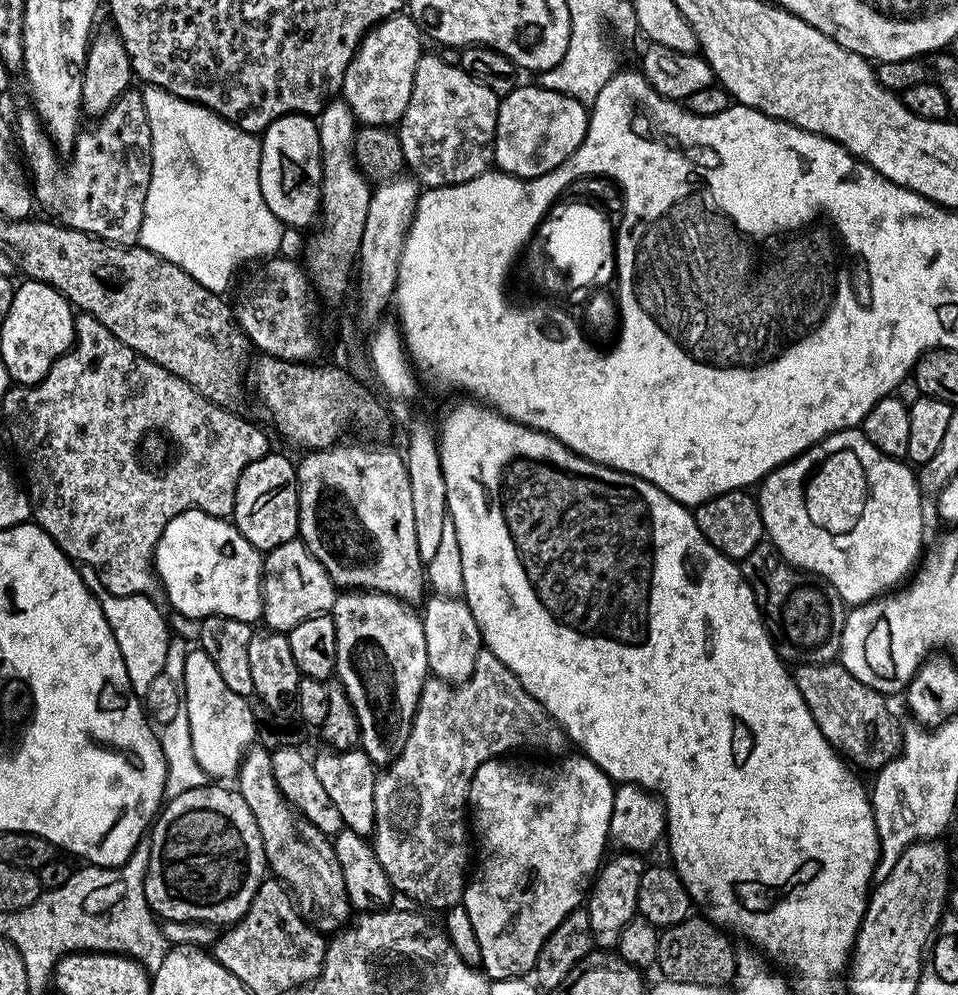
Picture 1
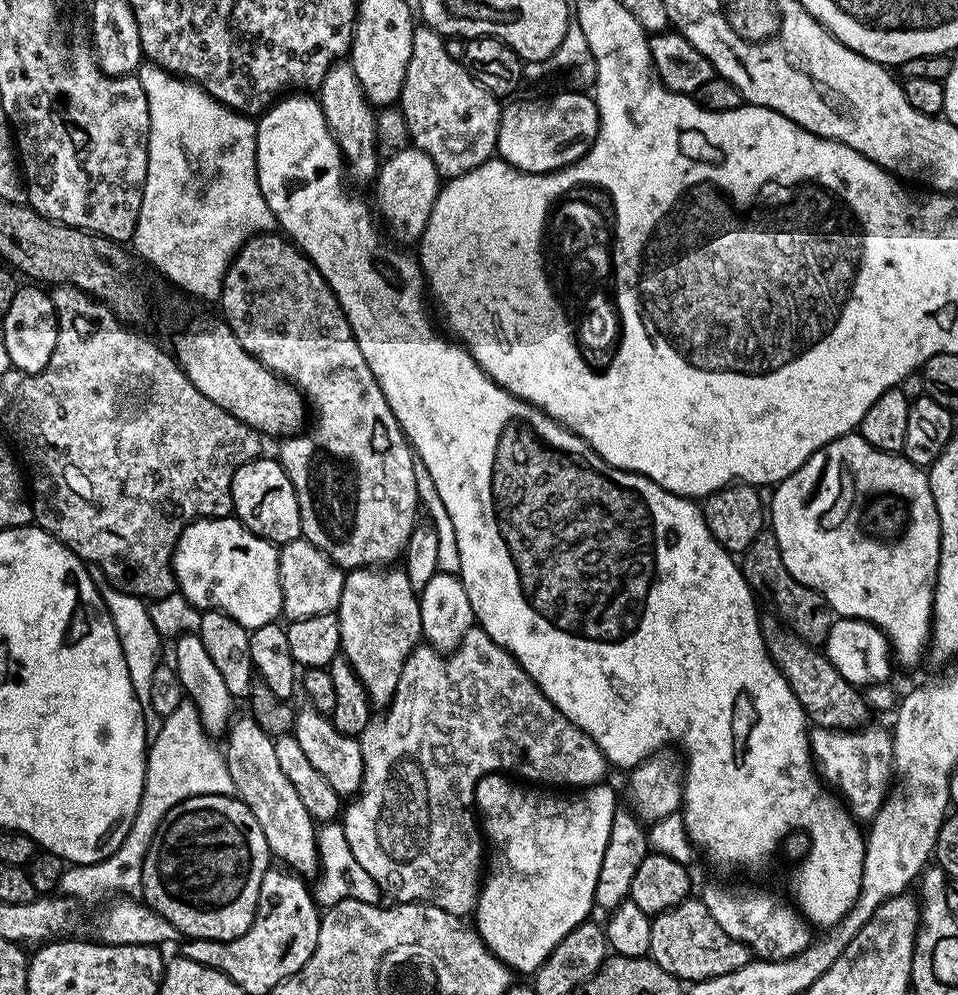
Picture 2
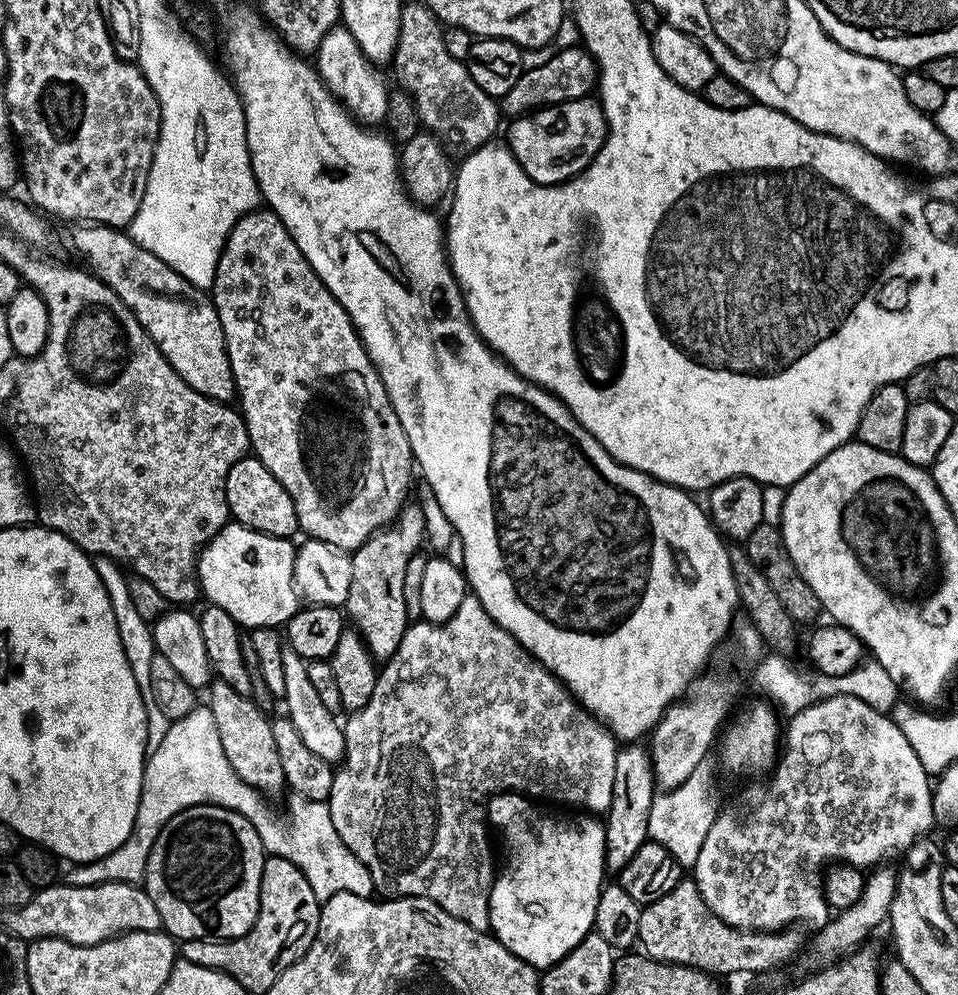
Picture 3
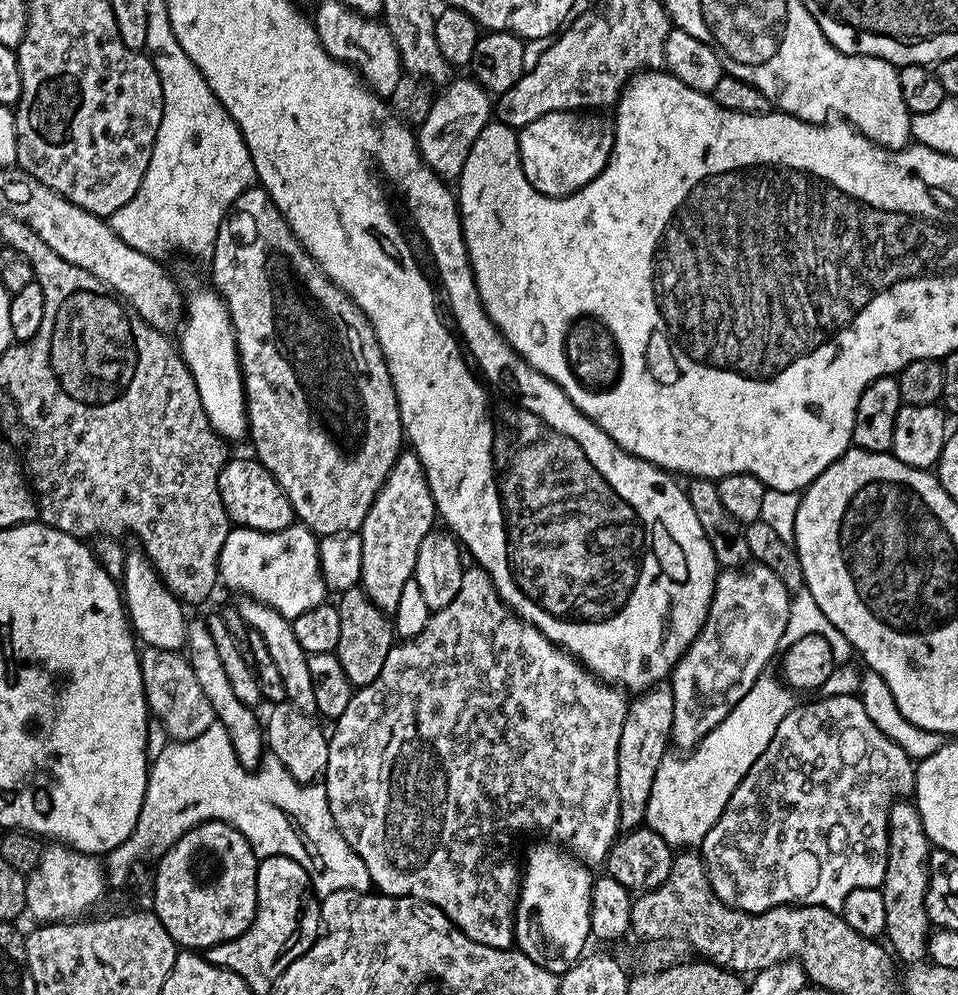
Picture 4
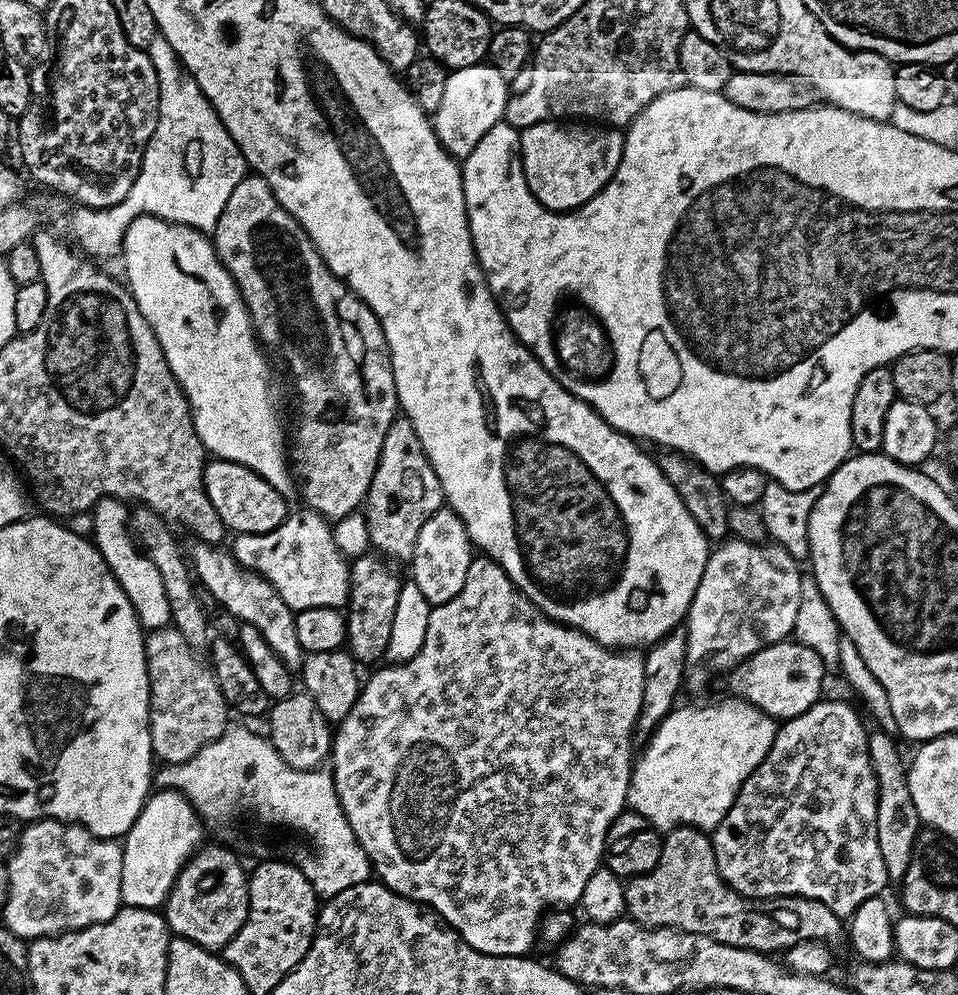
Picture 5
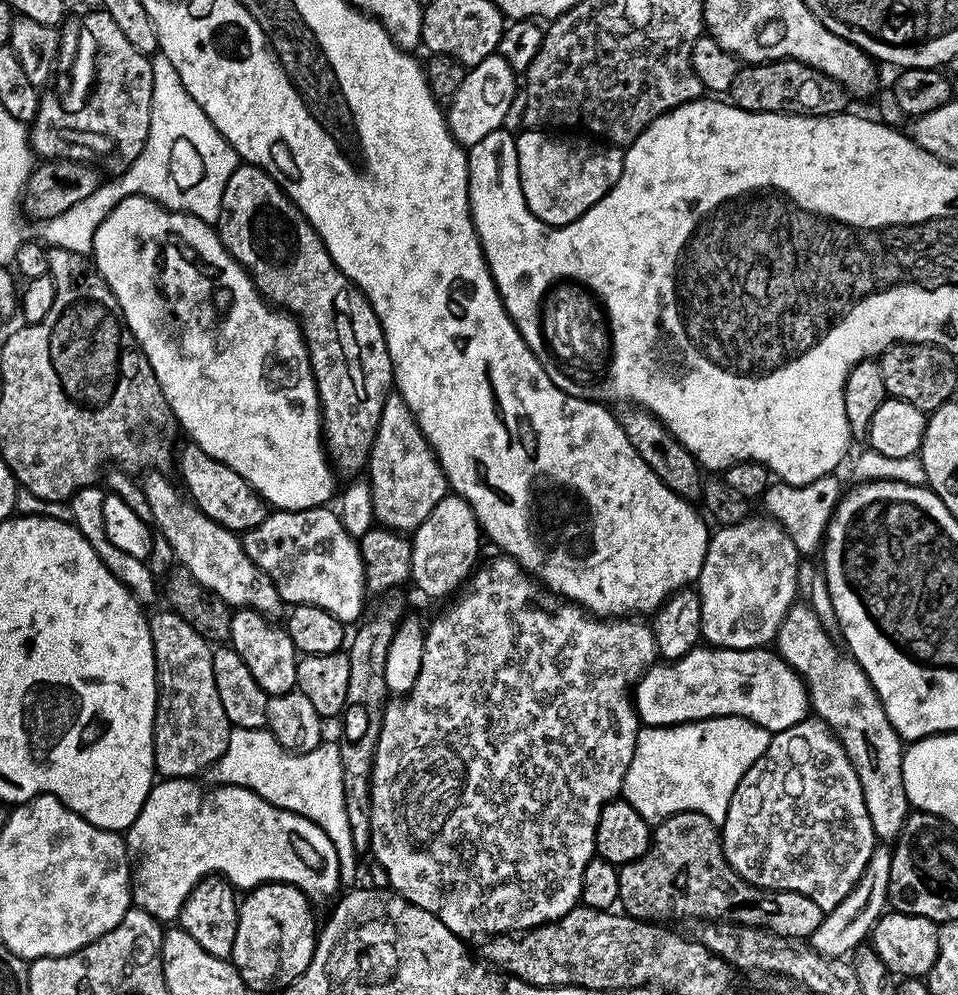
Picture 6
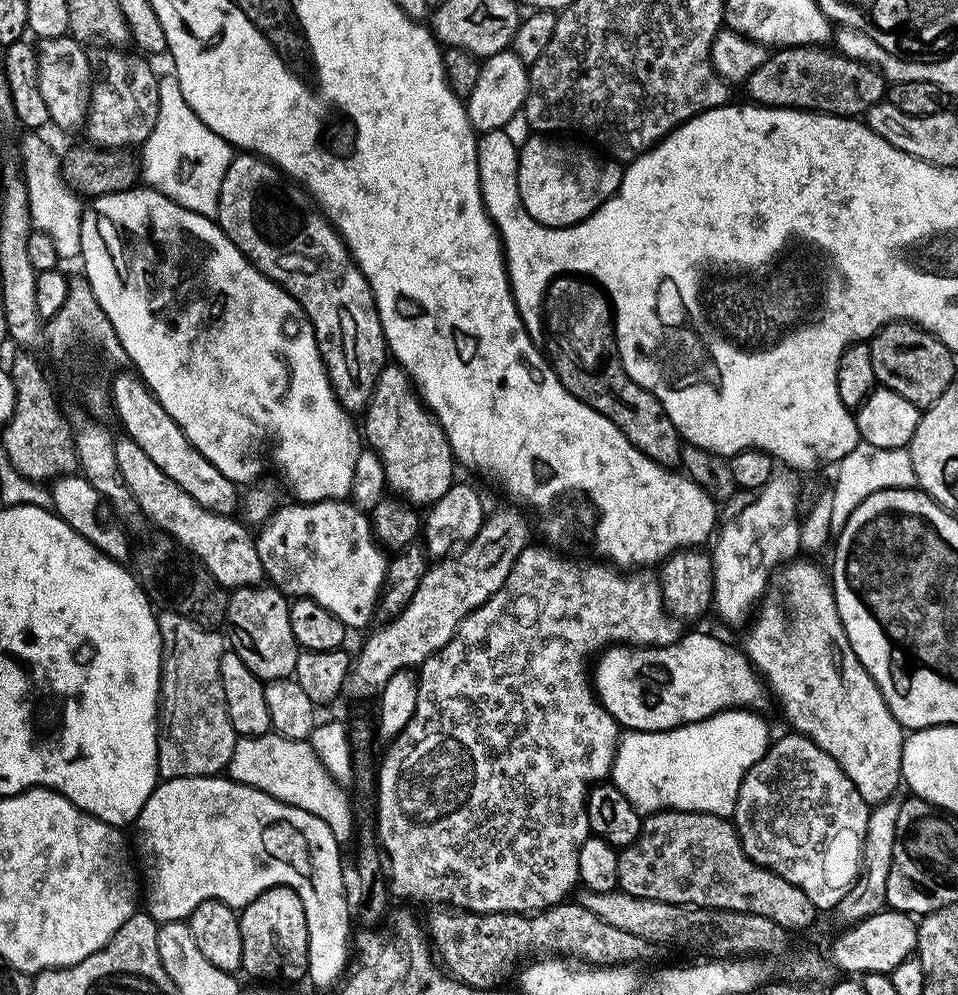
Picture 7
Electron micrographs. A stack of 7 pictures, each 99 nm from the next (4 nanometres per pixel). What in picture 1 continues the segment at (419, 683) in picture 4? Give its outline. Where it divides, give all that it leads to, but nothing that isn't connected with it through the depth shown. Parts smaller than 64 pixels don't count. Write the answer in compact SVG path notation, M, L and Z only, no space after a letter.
M487 650L480 651L478 662L474 662L474 674L470 674L470 678L466 682L453 686L447 684L445 680L435 678L425 680L424 689L420 691L420 701L412 719L412 729L406 738L406 746L400 751L399 756L377 775L376 785L374 786L374 818L376 819L376 828L372 831L370 843L373 852L376 853L378 862L382 866L382 870L388 875L388 880L392 883L393 889L408 895L410 899L419 905L424 904L432 908L440 908L440 910L447 910L455 905L459 905L464 898L466 873L470 868L470 824L466 819L466 813L470 808L468 791L478 766L482 766L482 762L487 760L500 758L505 754L512 754L515 748L545 748L548 752L556 752L563 744L566 744L566 737L556 721L552 719L552 715L525 690L522 682L518 682L518 678L509 668L502 666L502 662L498 662L498 658L494 658L492 652Z

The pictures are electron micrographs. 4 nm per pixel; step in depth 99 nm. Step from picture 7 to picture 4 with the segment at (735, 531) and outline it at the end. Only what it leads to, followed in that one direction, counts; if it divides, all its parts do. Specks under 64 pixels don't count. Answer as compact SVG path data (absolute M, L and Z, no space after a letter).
M755 562L742 568L730 568L721 571L716 578L714 594L708 607L708 613L704 619L704 625L700 627L700 633L694 638L694 642L684 651L684 657L676 663L672 670L670 683L674 694L674 726L672 727L672 744L680 747L680 750L691 750L702 742L746 694L758 682L758 678L765 675L768 663L772 655L779 653L782 648L782 634L786 630L786 622L790 614L792 601L788 587L766 566Z

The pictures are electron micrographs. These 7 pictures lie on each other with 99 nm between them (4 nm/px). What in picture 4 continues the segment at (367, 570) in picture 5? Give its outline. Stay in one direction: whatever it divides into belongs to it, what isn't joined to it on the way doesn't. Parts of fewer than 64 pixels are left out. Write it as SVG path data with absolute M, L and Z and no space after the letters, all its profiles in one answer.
M357 586L339 593L335 601L338 619L342 621L338 633L338 646L335 653L338 663L342 666L346 678L350 678L353 689L365 688L378 678L386 662L386 654L390 654L394 643L394 624L389 613L382 611L364 592L363 587Z

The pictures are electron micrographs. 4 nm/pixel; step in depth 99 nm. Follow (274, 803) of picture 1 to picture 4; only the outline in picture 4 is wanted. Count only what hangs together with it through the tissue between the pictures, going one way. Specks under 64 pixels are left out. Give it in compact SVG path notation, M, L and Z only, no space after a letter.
M207 619L188 620L186 630L186 642L184 643L186 655L190 666L198 678L202 691L206 693L206 699L214 710L216 719L222 726L228 728L230 742L234 748L234 754L243 768L259 768L261 760L266 755L266 741L264 739L264 725L261 717L256 717L253 705L244 704L234 695L234 689L230 687L230 681L226 669L222 667L222 657L218 655L218 649L214 647L214 638L210 635Z

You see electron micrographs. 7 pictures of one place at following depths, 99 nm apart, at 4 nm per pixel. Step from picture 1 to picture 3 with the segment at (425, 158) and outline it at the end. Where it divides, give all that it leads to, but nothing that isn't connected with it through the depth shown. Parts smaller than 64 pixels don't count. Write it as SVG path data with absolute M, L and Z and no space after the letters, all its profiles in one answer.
M422 2L404 4L395 64L396 76L400 79L399 87L414 98L421 125L449 149L461 148L461 153L467 154L495 137L492 135L502 121L497 101L487 96L482 86L470 78L465 61L450 58L450 54L446 54L441 21Z

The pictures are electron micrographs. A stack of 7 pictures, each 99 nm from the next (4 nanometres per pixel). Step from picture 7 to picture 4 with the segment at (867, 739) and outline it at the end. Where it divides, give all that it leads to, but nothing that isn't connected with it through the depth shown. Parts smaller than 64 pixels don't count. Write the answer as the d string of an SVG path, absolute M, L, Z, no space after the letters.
M904 798L897 799L888 811L888 861L880 893L886 902L884 932L888 936L887 943L891 951L899 959L901 956L904 962L923 961L928 950L930 921L924 903L928 889L929 855L928 835L922 826L920 811L915 803L908 801L907 804Z

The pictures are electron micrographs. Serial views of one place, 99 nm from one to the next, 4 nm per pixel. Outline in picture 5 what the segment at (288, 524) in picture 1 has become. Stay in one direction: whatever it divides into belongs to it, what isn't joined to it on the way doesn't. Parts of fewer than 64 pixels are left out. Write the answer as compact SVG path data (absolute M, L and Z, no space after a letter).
M212 458L204 465L204 489L218 510L218 518L229 533L266 534L278 526L290 514L285 493L274 490L266 478L262 478L246 465L229 460Z

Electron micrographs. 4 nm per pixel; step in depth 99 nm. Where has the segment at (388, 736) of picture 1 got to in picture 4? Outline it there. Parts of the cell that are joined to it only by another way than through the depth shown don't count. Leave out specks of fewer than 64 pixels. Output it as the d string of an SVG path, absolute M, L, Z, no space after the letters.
M411 450L401 451L390 474L385 478L379 494L374 498L359 530L362 542L362 574L360 584L364 592L382 611L395 614L402 586L413 579L422 538L433 531L438 513L422 462Z

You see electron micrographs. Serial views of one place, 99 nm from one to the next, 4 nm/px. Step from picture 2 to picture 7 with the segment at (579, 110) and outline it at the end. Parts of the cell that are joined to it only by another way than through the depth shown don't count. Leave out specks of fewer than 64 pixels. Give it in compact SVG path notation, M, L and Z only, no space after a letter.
M532 134L529 137L529 140L525 144L521 143L518 148L518 194L530 218L534 218L539 224L545 224L547 228L568 228L571 224L584 220L592 212L597 212L618 190L624 177L621 161L605 158L599 151L591 152L587 143L571 144L568 141L571 139L568 138L557 138L552 134Z

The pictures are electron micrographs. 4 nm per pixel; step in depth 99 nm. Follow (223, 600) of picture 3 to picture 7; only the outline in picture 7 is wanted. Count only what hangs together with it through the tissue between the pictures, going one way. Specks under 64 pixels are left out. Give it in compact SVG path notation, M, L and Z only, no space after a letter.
M347 499L319 500L317 504L291 503L277 508L267 524L259 529L260 536L258 532L255 537L265 577L289 598L307 598L318 602L318 606L326 606L330 614L344 623L345 629L364 628L373 623L384 575L388 572L389 557L385 549L376 543L371 519Z

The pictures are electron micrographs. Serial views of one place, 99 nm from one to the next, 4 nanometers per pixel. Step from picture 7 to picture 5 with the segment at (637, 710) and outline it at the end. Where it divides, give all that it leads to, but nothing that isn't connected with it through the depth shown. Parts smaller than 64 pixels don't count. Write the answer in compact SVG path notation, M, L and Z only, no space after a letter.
M789 638L758 650L749 660L737 664L731 672L727 673L728 688L732 691L729 693L733 697L744 700L747 704L753 704L755 708L762 710L777 722L793 720L798 714L810 710L810 706L817 704L822 696L820 691L824 688L824 660L808 644L811 643L797 642Z

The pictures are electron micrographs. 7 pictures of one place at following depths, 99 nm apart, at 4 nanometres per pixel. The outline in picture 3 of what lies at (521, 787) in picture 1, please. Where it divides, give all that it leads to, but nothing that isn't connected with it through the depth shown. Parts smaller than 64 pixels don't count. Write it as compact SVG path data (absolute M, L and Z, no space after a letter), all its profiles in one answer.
M516 790L497 792L488 797L487 823L493 829L500 828L504 835L504 848L508 851L508 861L501 868L499 865L492 882L488 927L491 935L502 942L510 954L522 958L522 962L531 968L543 970L552 968L559 960L566 958L566 954L570 954L570 950L574 950L574 946L578 946L578 942L593 931L600 889L606 883L606 869L604 825L595 815L551 816L539 806L539 803Z

